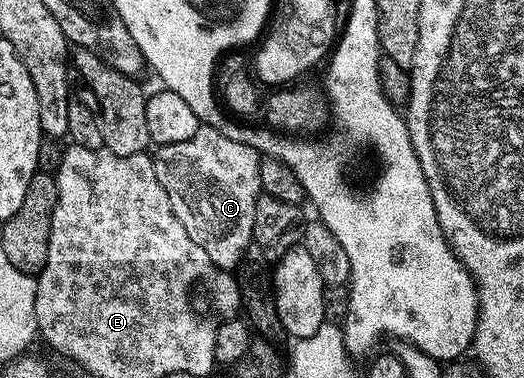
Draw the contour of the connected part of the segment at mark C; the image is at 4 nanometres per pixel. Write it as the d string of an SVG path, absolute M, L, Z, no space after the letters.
M201 124L198 131L186 143L161 145L151 154L154 163L154 175L158 175L158 183L170 195L170 207L174 207L174 215L178 215L178 223L186 227L186 235L210 255L212 262L219 269L235 270L243 258L249 245L253 244L254 207L262 192L260 188L260 162L262 155L254 147L246 143L238 143L238 139L230 139L222 135L214 127Z

